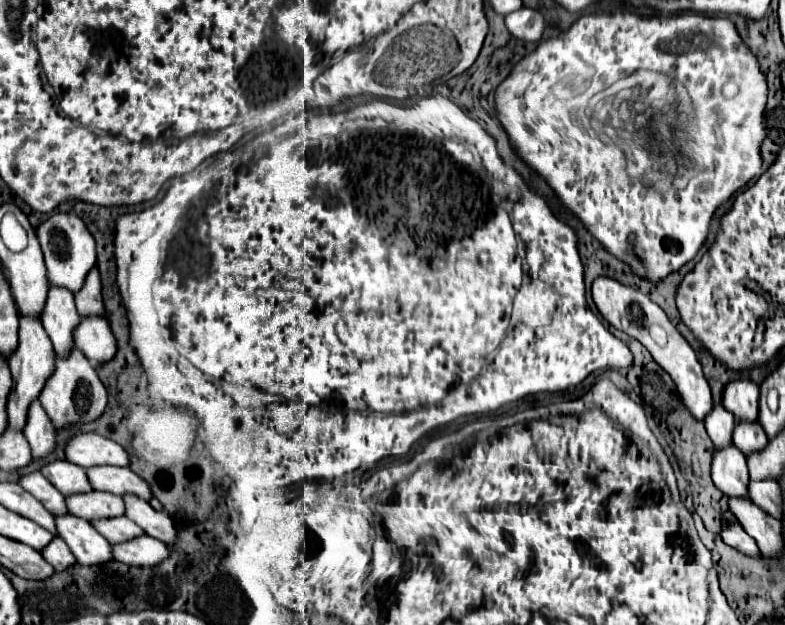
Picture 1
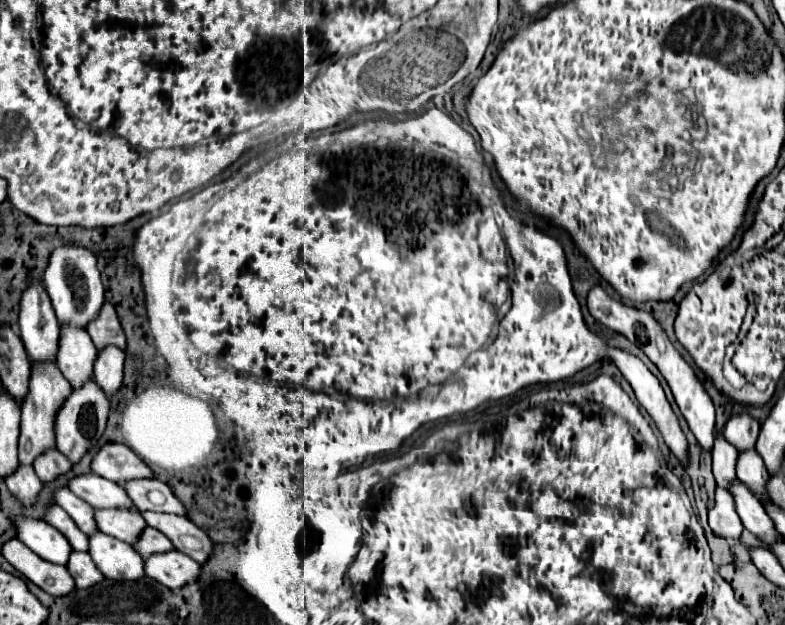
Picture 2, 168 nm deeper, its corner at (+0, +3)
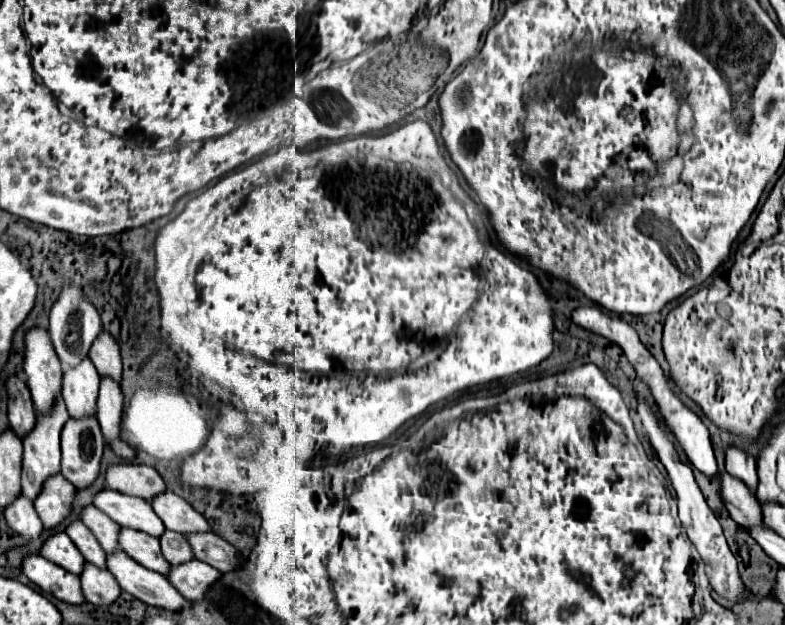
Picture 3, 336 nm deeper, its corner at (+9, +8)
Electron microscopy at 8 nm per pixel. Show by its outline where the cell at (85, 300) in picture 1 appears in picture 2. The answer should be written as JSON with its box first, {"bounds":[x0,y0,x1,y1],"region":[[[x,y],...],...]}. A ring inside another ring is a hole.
{"bounds":[88,303,126,351],"region":[[[106,303],[100,311],[100,319],[96,319],[96,323],[88,325],[88,335],[92,337],[94,345],[98,351],[114,345],[118,349],[126,349],[126,337],[124,331],[120,327],[118,315],[114,311],[114,307],[110,303]]]}

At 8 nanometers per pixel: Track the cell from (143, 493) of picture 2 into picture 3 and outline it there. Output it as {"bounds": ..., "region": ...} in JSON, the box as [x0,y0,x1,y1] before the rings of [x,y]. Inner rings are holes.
{"bounds":[151,490,209,534],"region":[[[171,490],[157,494],[151,500],[151,508],[163,520],[167,530],[175,530],[179,534],[209,530],[207,520],[199,512],[195,512],[181,496],[177,496]]]}

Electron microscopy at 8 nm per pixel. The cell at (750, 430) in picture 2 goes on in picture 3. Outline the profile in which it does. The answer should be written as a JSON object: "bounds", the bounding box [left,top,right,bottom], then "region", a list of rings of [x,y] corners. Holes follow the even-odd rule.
{"bounds":[725,446,757,492],"region":[[[727,446],[725,448],[725,468],[735,478],[743,480],[753,492],[757,490],[757,470],[755,470],[755,458],[741,450],[739,446]]]}

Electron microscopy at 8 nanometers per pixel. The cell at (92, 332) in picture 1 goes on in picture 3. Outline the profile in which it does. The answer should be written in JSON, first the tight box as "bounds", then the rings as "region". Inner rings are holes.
{"bounds":[97,378,135,460],"region":[[[101,378],[97,420],[101,424],[103,436],[121,458],[133,460],[135,452],[125,442],[121,442],[121,438],[119,438],[121,412],[123,412],[123,394],[121,394],[119,384],[113,378]]]}

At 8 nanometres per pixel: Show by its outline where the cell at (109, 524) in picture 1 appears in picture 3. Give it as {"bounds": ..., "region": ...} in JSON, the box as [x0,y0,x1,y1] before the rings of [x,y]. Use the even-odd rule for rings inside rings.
{"bounds":[159,530,193,564],"region":[[[165,530],[163,538],[159,538],[159,542],[161,542],[163,558],[167,558],[167,562],[171,562],[171,564],[183,564],[193,558],[193,552],[191,552],[187,540],[179,532]]]}

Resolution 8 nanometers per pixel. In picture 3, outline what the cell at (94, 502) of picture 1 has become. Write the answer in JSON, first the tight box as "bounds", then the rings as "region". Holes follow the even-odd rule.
{"bounds":[119,526,169,574],"region":[[[121,526],[119,548],[125,550],[131,558],[135,558],[139,564],[143,564],[149,570],[155,570],[159,574],[167,574],[169,570],[169,562],[161,556],[159,540],[143,534],[141,530],[131,530],[131,528]]]}

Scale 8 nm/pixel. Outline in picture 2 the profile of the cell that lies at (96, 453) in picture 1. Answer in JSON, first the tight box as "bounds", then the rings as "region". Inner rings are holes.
{"bounds":[92,443,152,483],"region":[[[108,443],[104,445],[92,461],[92,471],[108,481],[126,483],[132,479],[152,479],[152,469],[136,457],[126,445]]]}

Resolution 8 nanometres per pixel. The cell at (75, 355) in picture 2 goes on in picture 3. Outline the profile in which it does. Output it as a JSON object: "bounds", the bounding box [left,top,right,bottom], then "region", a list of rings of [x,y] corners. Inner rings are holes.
{"bounds":[61,358,99,418],"region":[[[83,358],[79,366],[63,372],[63,390],[61,396],[67,404],[67,410],[73,418],[83,414],[95,414],[99,390],[99,374],[89,358]]]}

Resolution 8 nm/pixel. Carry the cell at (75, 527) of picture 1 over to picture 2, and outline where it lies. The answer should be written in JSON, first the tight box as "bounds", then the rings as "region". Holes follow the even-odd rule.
{"bounds":[90,535,144,581],"region":[[[90,535],[90,551],[98,569],[112,581],[138,581],[144,579],[144,559],[128,545],[112,539],[110,535]]]}

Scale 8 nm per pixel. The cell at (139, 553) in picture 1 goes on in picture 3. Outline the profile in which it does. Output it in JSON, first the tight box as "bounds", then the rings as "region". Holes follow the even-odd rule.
{"bounds":[167,560,219,600],"region":[[[189,560],[179,566],[171,566],[167,580],[171,580],[171,586],[175,586],[175,590],[179,590],[179,594],[183,594],[187,600],[201,600],[205,590],[219,578],[219,574],[219,570],[201,560]]]}

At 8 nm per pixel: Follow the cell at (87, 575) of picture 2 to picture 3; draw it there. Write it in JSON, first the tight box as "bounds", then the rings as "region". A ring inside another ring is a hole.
{"bounds":[79,562,121,606],"region":[[[85,562],[83,572],[79,574],[79,580],[81,580],[83,596],[91,604],[109,606],[121,594],[121,588],[115,582],[115,578],[111,576],[111,572],[103,570],[91,562]]]}

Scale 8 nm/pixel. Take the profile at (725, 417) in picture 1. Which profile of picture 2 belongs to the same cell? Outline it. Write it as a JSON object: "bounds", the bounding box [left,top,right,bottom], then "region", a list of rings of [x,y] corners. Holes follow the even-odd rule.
{"bounds":[712,435,738,491],"region":[[[716,435],[712,459],[714,459],[714,477],[716,477],[718,487],[730,491],[732,481],[736,479],[736,459],[738,459],[738,453],[724,439],[724,435]]]}

